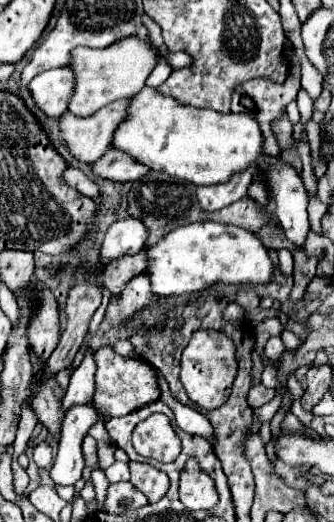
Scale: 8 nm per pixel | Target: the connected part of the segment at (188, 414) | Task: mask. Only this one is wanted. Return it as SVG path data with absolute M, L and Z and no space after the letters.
M151 366L155 372L157 381L159 381L161 401L163 401L167 407L171 407L171 411L175 413L177 425L179 425L183 431L193 433L193 435L201 435L201 437L205 437L209 443L213 443L213 433L211 433L209 421L205 419L205 415L201 415L197 409L193 409L193 407L189 407L189 405L183 405L183 403L177 401L177 399L173 399L173 393L171 393L167 381L163 379L163 375L161 375L156 367Z

